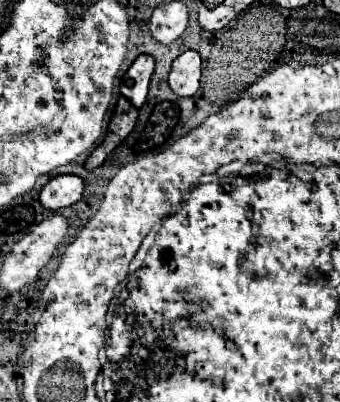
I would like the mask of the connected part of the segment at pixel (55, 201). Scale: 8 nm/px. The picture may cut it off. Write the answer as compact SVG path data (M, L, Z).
M62 174L62 176L54 176L40 192L40 204L46 210L58 212L60 208L72 206L82 198L82 190L84 190L84 182L78 176L70 176L70 174Z

